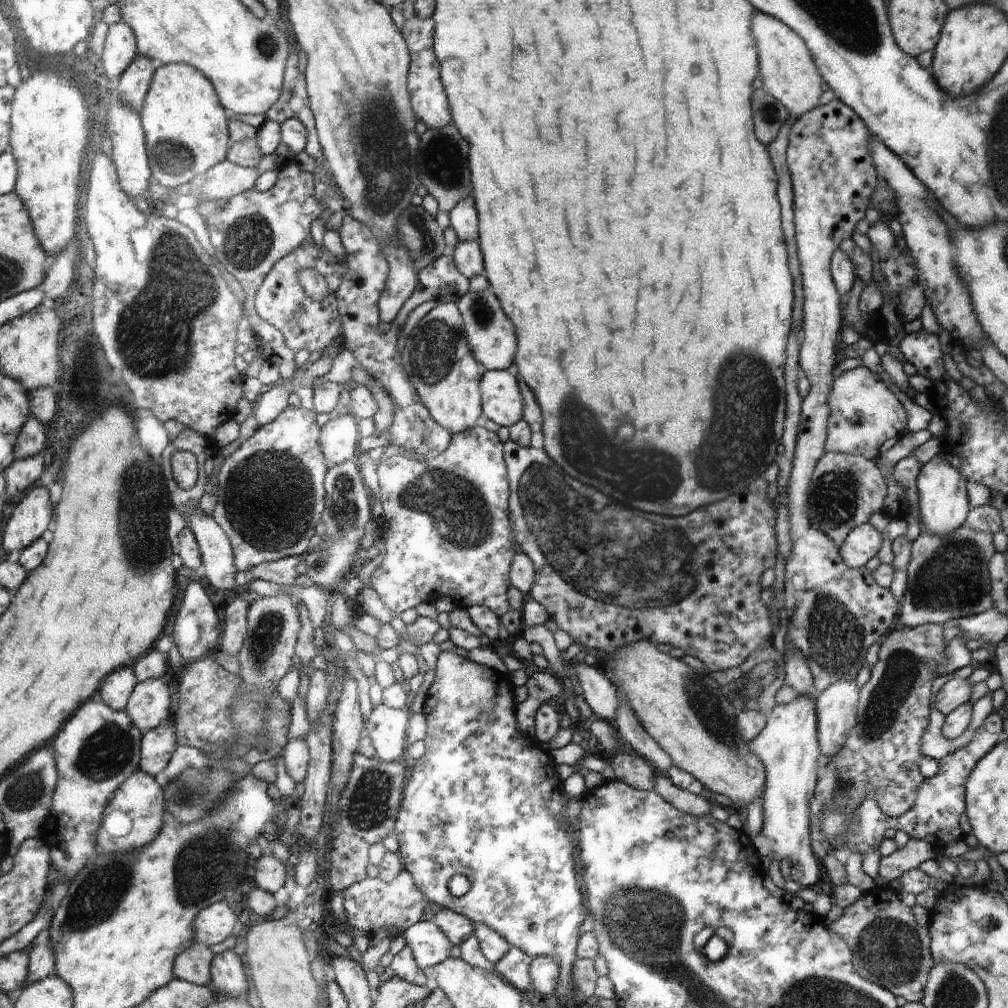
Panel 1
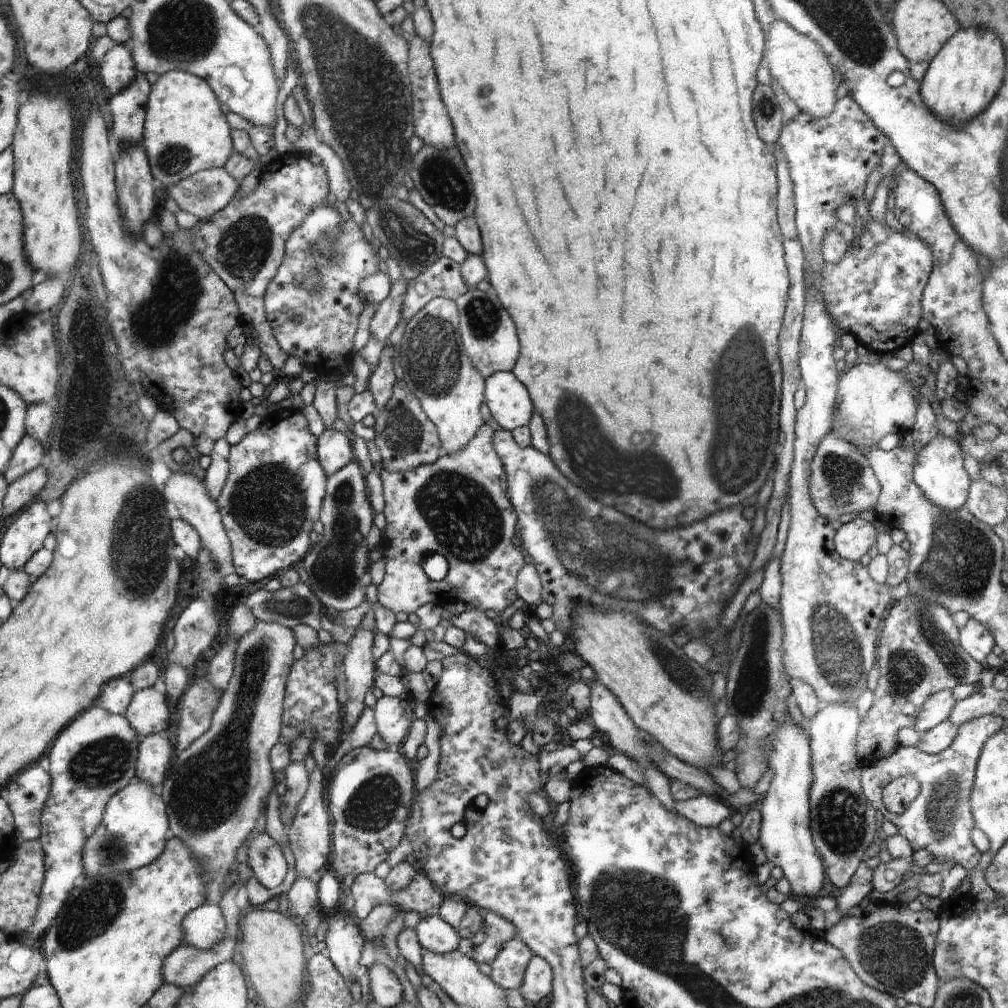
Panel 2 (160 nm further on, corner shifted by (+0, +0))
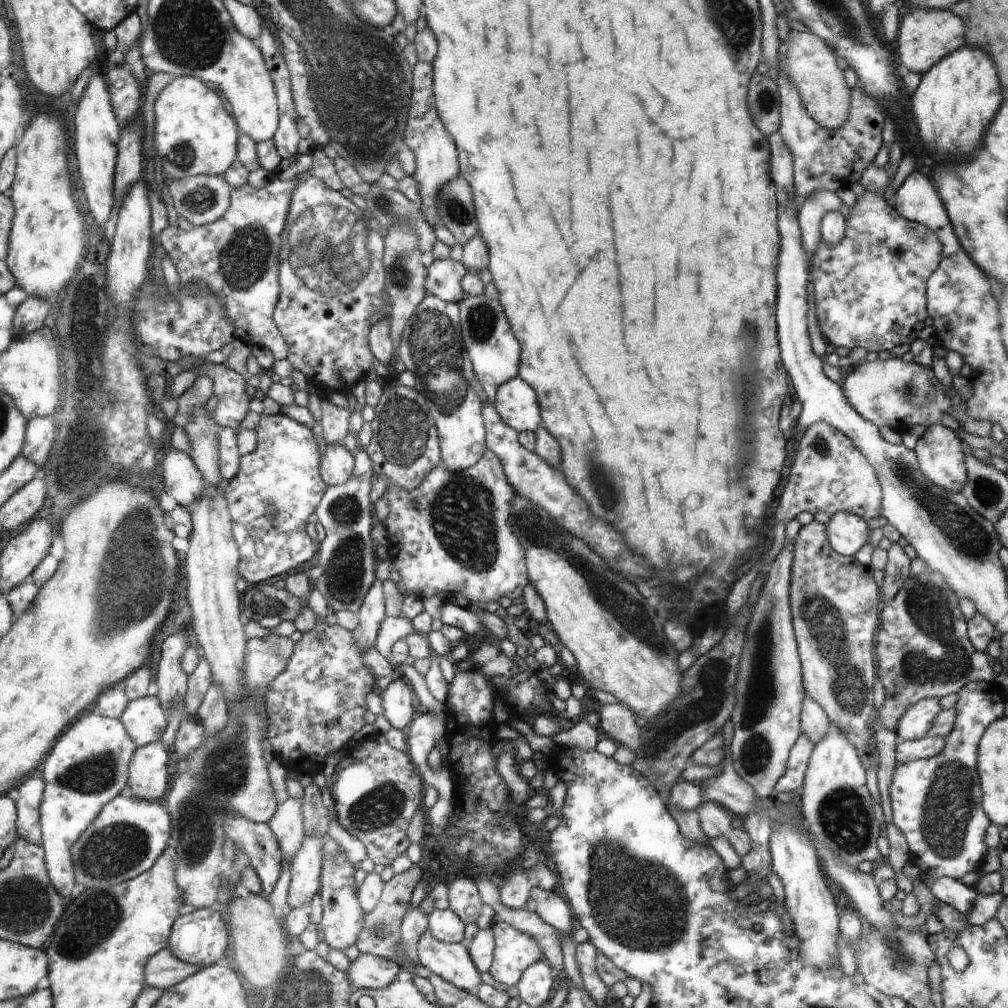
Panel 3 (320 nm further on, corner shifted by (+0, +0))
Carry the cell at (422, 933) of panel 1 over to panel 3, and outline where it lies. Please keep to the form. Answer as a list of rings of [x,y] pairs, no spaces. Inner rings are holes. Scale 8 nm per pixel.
[[[434,909],[429,914],[431,935],[447,943],[464,943],[464,922],[452,909]]]

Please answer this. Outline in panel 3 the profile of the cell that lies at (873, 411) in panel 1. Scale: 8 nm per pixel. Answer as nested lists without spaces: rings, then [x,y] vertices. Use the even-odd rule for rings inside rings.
[[[891,357],[860,362],[846,376],[842,388],[849,403],[878,428],[888,425],[903,433],[908,427],[918,424],[926,427],[934,425],[944,414],[948,414],[959,422],[964,432],[974,436],[991,436],[992,424],[989,420],[978,420],[967,415],[967,400],[960,397],[954,386],[946,388],[940,385],[932,368],[914,361],[907,362],[900,357]]]

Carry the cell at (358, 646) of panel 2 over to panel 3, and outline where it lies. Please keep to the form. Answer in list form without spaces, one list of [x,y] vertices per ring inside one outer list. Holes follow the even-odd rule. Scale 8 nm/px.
[[[375,579],[373,585],[368,589],[368,592],[365,594],[362,606],[359,608],[359,611],[356,613],[356,616],[359,620],[359,623],[358,626],[352,631],[352,633],[353,637],[356,640],[357,647],[363,655],[363,650],[366,647],[375,644],[380,623],[387,617],[385,611],[385,594],[383,591],[382,581],[380,581],[379,579]]]

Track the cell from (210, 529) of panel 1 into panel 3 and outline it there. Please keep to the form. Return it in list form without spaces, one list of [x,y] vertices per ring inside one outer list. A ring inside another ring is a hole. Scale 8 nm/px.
[[[172,446],[170,448],[159,460],[159,472],[163,478],[165,492],[172,495],[178,505],[189,508],[199,499],[204,488],[204,479],[186,451]]]

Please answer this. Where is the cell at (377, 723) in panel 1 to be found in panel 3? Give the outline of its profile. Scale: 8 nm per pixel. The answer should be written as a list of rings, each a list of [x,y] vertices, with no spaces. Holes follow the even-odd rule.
[[[397,673],[397,676],[380,693],[383,715],[394,729],[406,730],[410,720],[414,718],[414,702],[412,702],[412,688],[407,679]]]

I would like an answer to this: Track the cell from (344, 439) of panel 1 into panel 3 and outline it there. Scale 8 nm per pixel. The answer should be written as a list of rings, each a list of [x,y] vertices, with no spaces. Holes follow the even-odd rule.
[[[343,444],[328,445],[323,456],[321,475],[328,486],[344,484],[353,475],[356,460]]]

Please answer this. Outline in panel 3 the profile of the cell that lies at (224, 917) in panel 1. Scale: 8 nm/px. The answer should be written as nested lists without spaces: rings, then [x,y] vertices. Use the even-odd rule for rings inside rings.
[[[196,909],[188,914],[179,916],[173,923],[172,932],[169,936],[168,948],[181,961],[193,965],[215,965],[226,952],[229,936],[226,926],[216,909]]]

